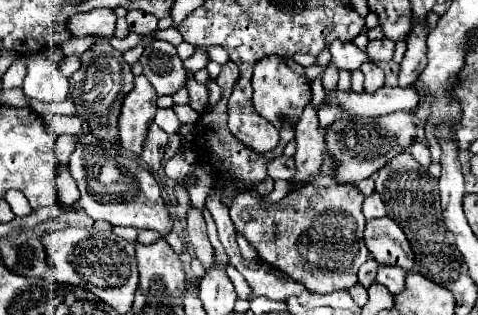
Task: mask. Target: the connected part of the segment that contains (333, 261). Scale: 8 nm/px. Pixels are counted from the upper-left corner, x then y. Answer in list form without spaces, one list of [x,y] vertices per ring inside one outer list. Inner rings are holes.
[[[317,177],[311,185],[289,193],[279,203],[267,203],[251,191],[241,191],[231,201],[231,219],[235,229],[255,247],[261,261],[289,275],[293,281],[303,283],[311,293],[333,293],[339,289],[351,289],[357,283],[359,267],[369,259],[369,251],[363,241],[365,217],[361,213],[363,195],[355,185],[339,185],[333,177]]]

